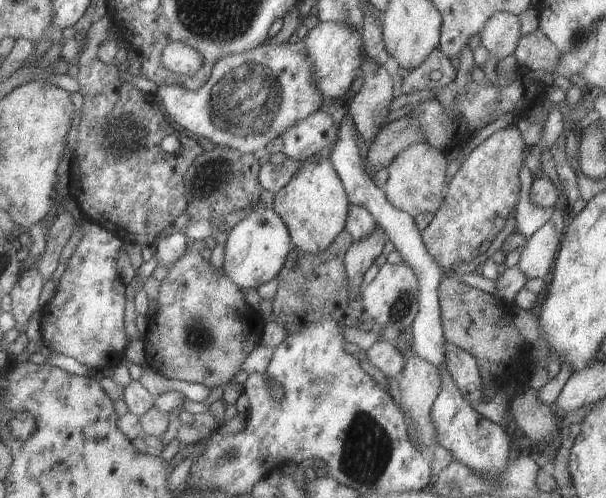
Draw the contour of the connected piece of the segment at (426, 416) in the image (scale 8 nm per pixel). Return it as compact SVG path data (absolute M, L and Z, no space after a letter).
M412 354L405 360L399 380L401 398L398 406L400 410L406 410L414 418L415 432L413 436L422 444L414 444L413 438L410 442L418 450L426 446L433 448L437 445L430 409L434 399L438 396L440 387L439 370L430 364L430 361L424 360L416 354Z

